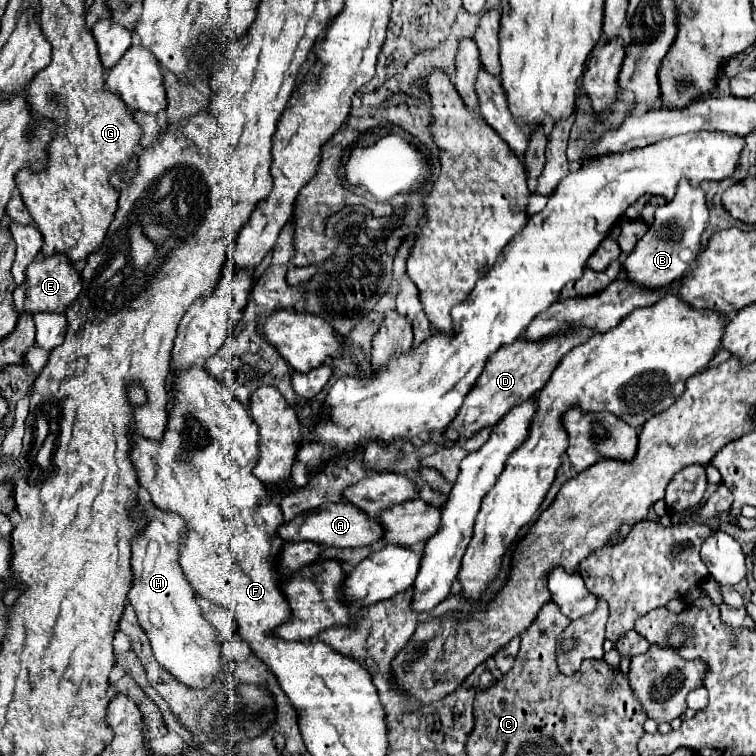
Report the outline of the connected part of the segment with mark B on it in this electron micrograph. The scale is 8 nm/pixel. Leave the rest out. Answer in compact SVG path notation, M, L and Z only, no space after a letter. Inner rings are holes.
M681 180L677 186L677 194L665 206L655 210L655 222L649 232L637 242L635 250L625 260L627 278L639 286L661 288L679 280L697 260L701 248L701 234L709 224L709 206L705 200L705 190L701 186L691 184L689 180Z

